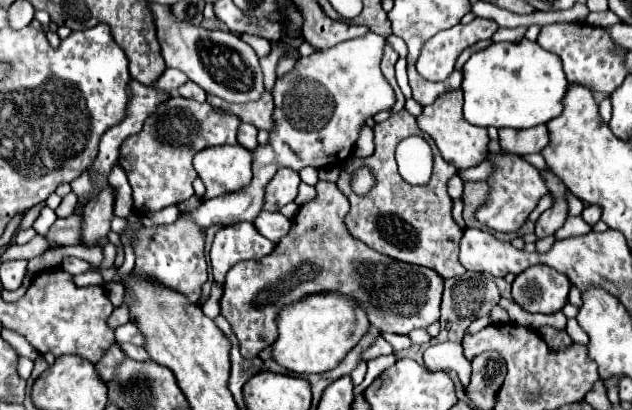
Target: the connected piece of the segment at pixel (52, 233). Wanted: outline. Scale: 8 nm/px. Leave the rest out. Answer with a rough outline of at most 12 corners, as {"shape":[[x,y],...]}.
{"shape":[[83,216],[57,218],[45,238],[61,246],[83,244]]}

